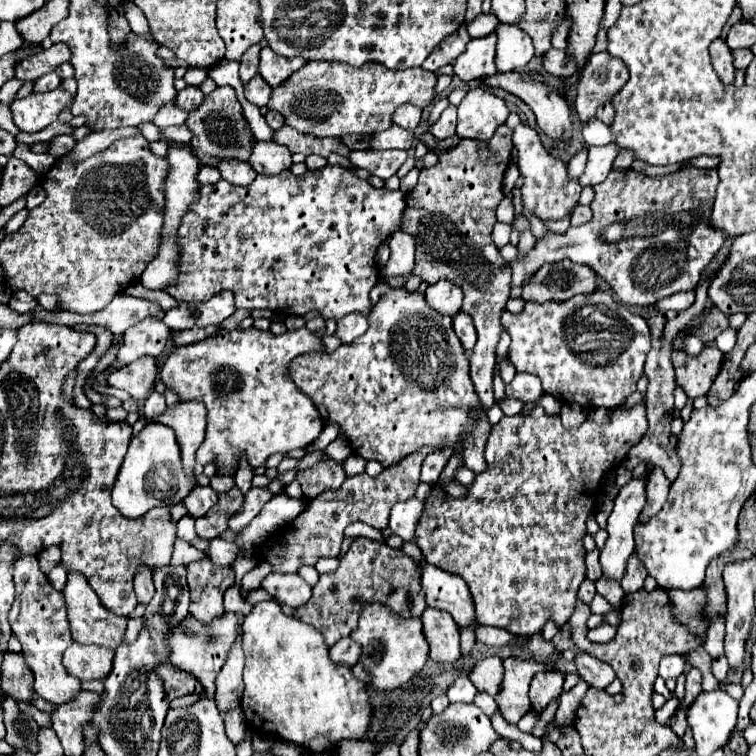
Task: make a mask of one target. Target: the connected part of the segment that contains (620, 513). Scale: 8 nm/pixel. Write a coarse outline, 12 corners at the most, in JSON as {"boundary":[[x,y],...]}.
{"boundary":[[645,481],[619,489],[599,555],[603,577],[621,583],[645,505]]}

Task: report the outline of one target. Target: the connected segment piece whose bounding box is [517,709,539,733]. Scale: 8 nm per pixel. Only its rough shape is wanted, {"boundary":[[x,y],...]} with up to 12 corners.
{"boundary":[[533,709],[521,717],[517,727],[533,731],[539,723],[539,713]]}

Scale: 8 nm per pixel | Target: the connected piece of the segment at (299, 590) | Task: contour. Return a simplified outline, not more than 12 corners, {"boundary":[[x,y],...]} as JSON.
{"boundary":[[269,573],[261,587],[279,603],[305,605],[311,587],[297,575]]}

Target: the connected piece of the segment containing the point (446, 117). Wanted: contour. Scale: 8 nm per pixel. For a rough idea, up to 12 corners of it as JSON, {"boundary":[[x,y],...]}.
{"boundary":[[449,105],[431,127],[437,139],[455,137],[457,107]]}

